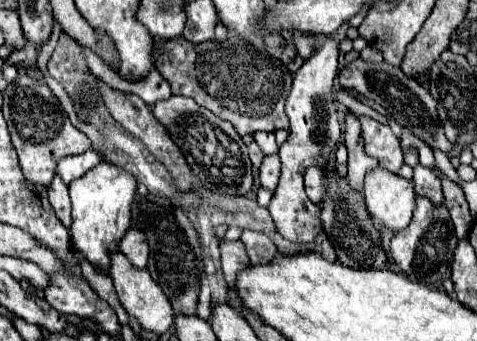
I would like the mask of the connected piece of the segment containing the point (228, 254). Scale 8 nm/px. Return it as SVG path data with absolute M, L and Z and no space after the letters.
M220 241L220 253L222 253L222 271L226 277L226 283L230 289L234 289L236 273L250 263L244 243L242 241Z

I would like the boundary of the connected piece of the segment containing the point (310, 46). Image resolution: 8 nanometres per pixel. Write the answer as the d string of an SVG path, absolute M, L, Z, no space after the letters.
M292 31L292 35L294 35L294 45L298 55L306 61L314 53L314 35L304 31Z

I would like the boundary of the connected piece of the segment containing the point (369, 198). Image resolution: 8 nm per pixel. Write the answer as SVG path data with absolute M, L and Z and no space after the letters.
M372 169L370 171L370 177L366 177L366 183L364 183L364 199L366 199L366 207L368 207L370 217L380 221L392 233L398 233L408 227L408 223L412 219L412 211L416 207L414 183L400 177L400 175L390 173L386 169Z

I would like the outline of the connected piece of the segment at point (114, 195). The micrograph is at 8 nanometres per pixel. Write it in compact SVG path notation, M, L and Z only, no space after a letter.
M100 163L90 173L70 183L70 199L72 199L72 227L70 237L72 245L88 259L94 269L100 273L110 271L110 255L118 251L118 245L126 231L130 229L130 205L136 193L136 177L126 173L124 169Z

